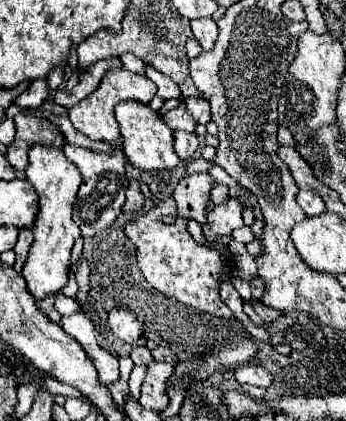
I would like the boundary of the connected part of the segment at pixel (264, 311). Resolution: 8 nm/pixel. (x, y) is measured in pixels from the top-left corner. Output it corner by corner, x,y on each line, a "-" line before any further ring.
250,299
250,303
252,303
254,311
264,319
264,323
266,323
266,325
270,325
274,319
278,319
278,317
280,317
280,311
274,311
274,309
270,309
270,307
262,305
262,303
260,303
260,301
256,301
256,299

